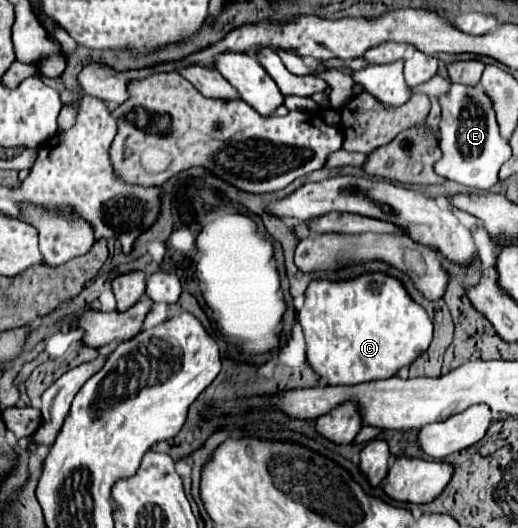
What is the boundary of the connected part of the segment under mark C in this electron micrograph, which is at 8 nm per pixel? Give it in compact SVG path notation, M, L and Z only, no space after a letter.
M380 271L362 273L344 281L332 281L326 275L314 277L306 289L306 301L298 317L306 337L308 363L320 377L328 379L330 385L356 385L392 377L400 367L410 365L424 353L432 341L432 321L426 309L410 297L400 279Z

